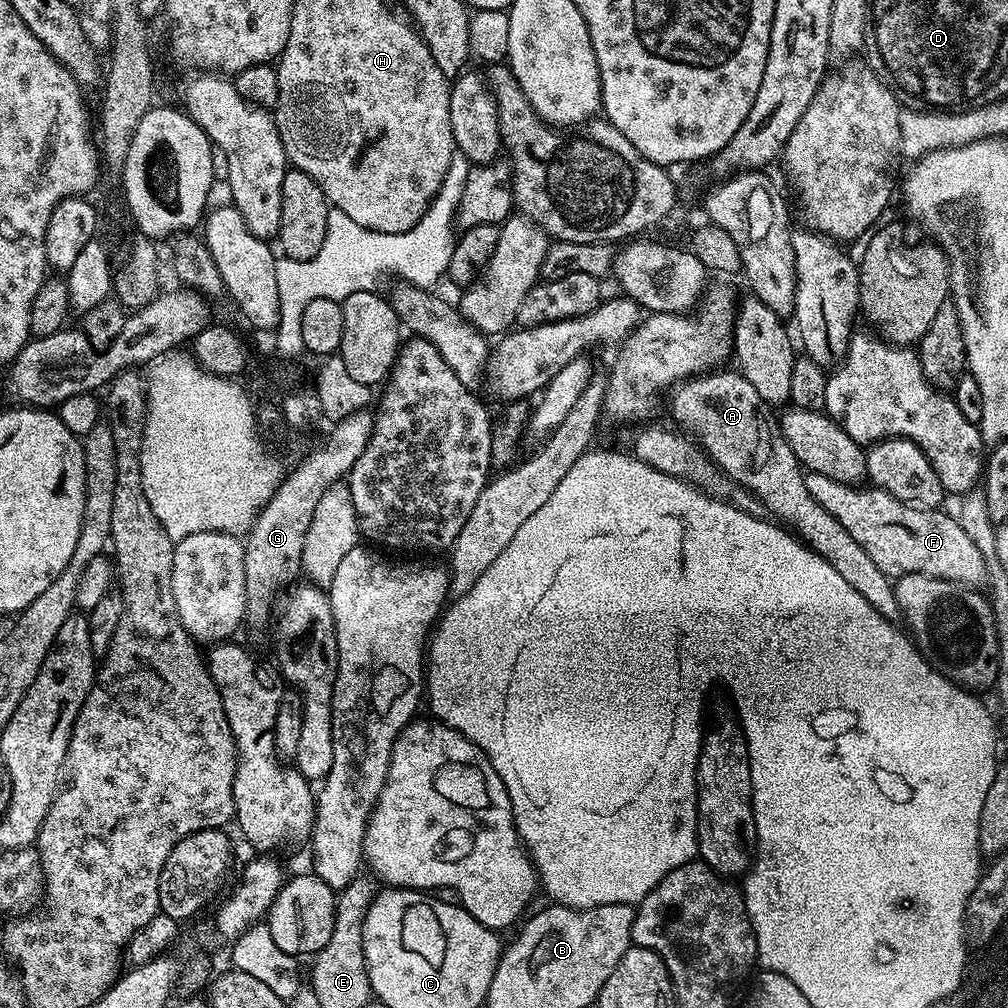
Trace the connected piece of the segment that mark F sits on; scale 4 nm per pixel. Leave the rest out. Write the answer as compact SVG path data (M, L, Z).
M808 472L804 482L814 502L846 526L850 538L854 538L854 542L870 554L874 566L878 566L878 570L885 572L889 578L922 574L963 584L966 588L979 589L987 585L984 556L966 535L966 530L962 530L955 515L947 516L944 510L911 508L881 488L834 482L834 478L826 478L817 472Z

